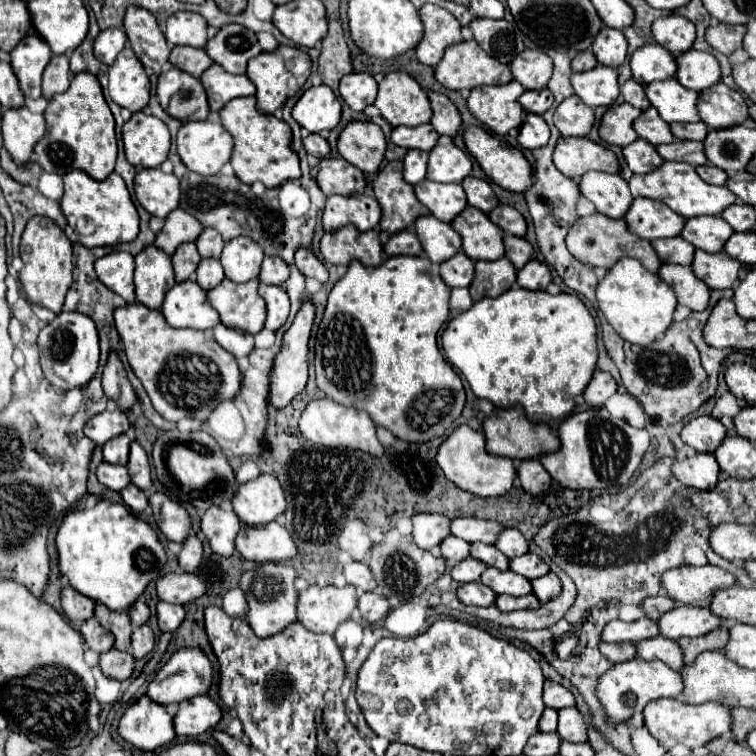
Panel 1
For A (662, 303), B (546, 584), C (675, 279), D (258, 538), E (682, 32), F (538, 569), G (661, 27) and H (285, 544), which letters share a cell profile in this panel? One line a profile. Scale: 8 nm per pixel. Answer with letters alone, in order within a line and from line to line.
A
B
C
D H
E G
F

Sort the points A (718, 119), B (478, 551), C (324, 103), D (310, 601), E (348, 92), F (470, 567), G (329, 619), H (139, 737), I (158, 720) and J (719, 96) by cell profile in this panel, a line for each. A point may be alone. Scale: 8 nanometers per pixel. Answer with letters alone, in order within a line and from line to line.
A J
B
C
D G
E
F
H I

